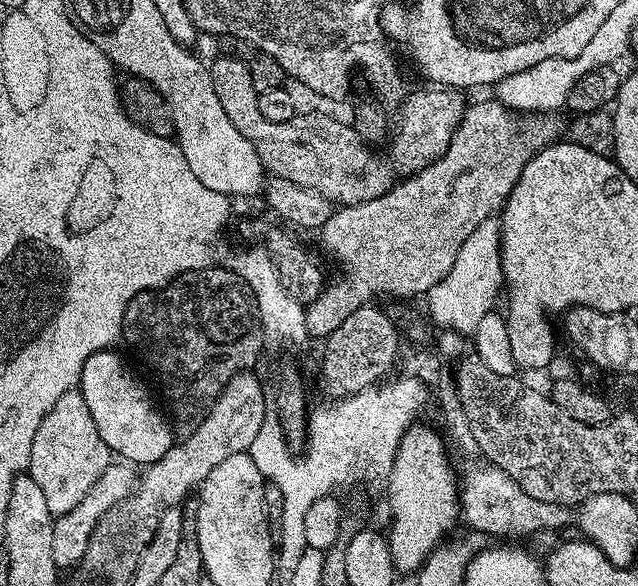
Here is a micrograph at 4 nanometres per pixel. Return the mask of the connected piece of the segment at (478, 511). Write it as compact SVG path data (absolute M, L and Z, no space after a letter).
M481 462L474 470L461 475L459 487L460 516L471 531L485 532L487 537L494 536L526 536L533 537L540 530L558 532L566 523L571 523L572 512L565 504L556 502L540 502L540 498L532 498L532 494L524 494L520 486L504 470L495 464Z

